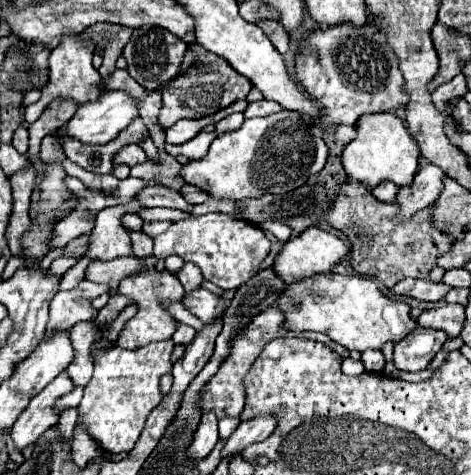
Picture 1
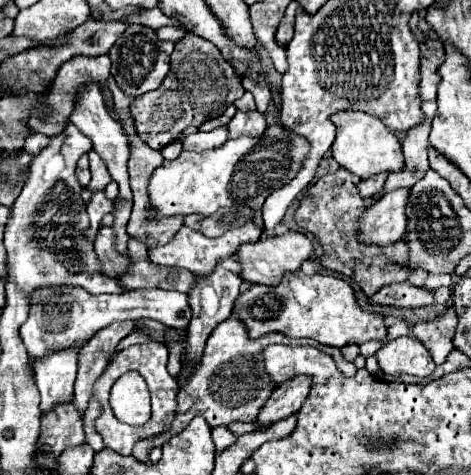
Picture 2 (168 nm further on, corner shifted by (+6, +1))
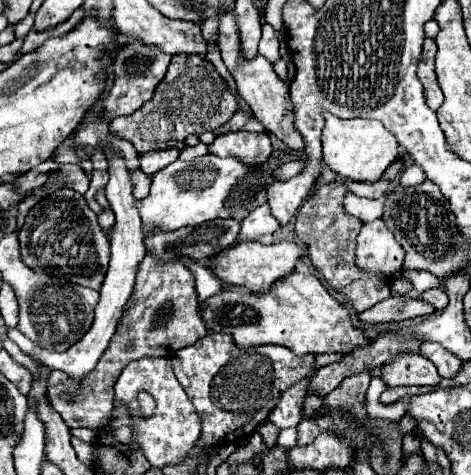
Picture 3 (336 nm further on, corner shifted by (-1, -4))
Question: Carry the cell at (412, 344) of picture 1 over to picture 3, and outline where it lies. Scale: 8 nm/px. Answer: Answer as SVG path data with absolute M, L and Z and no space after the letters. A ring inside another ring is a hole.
M398 354L382 366L382 378L388 386L436 386L440 374L422 354Z

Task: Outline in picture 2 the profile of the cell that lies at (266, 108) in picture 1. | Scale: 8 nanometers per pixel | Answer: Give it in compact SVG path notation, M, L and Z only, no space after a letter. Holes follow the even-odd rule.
M237 111L235 117L229 121L227 129L229 129L229 139L237 139L241 135L261 137L261 133L265 133L265 129L267 129L267 121L265 121L263 113Z

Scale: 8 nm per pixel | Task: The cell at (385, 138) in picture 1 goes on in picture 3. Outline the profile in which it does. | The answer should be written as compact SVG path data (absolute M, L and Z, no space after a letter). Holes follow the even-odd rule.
M324 114L326 126L322 132L322 148L324 148L324 162L342 178L356 180L356 182L376 182L384 170L400 160L400 144L396 136L382 126L378 120L340 120L334 114Z

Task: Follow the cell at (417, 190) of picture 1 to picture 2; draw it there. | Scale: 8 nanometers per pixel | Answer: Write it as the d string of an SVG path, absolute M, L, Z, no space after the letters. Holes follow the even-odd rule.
M397 189L387 193L383 199L373 203L359 221L359 241L373 245L393 245L397 243L407 225L405 205L409 189Z

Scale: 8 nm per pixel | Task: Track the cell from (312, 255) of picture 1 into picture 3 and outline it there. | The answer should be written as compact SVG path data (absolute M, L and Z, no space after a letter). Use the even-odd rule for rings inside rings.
M282 240L282 242L276 242L276 244L242 242L242 244L236 244L236 246L230 246L230 248L222 250L220 254L214 254L210 258L210 266L228 284L246 286L252 292L266 292L266 290L272 288L272 284L276 280L294 272L294 266L302 258L302 252L304 252L302 246L298 246L292 240Z

